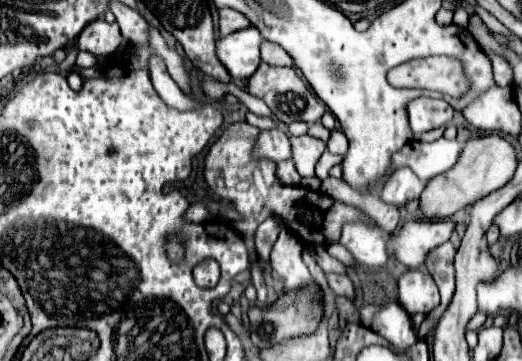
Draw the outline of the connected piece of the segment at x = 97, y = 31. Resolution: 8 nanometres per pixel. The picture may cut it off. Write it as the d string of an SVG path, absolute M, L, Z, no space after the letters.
M95 20L85 30L79 34L79 50L87 50L97 56L97 60L103 64L107 56L121 52L125 46L125 40L121 36L119 24L105 22L105 20Z

